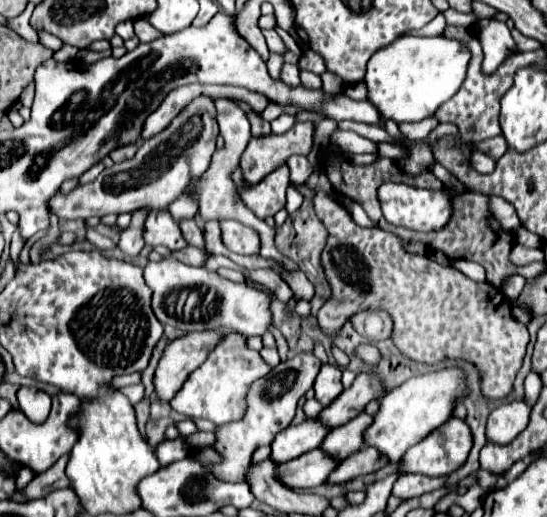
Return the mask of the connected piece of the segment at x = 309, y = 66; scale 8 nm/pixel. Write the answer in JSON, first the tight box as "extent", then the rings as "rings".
{"extent":[299,49,327,75],"rings":[[[305,49],[303,57],[299,59],[299,69],[307,69],[307,71],[313,71],[317,75],[325,73],[327,67],[325,67],[325,61],[321,59],[319,53],[315,53],[313,49]]]}

